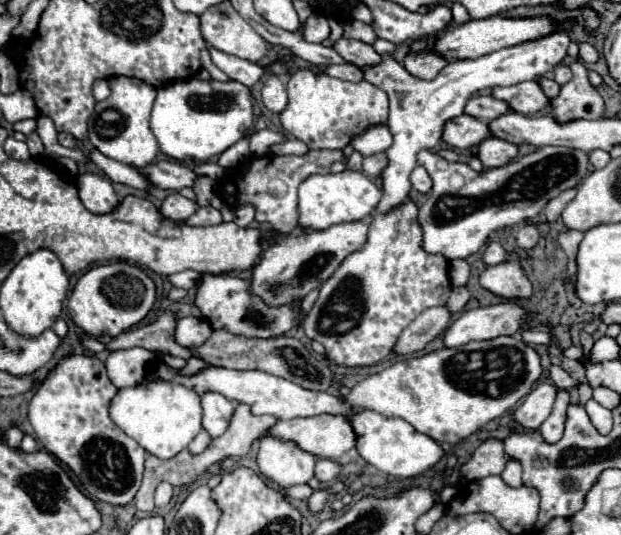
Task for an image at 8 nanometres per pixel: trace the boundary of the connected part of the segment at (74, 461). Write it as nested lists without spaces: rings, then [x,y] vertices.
[[[69,354],[61,358],[45,376],[41,386],[37,388],[35,396],[29,402],[29,422],[35,430],[35,436],[41,440],[41,444],[47,448],[47,452],[55,454],[59,460],[69,464],[69,468],[79,476],[89,496],[109,502],[109,504],[129,504],[135,496],[135,492],[141,486],[143,476],[143,460],[145,450],[129,438],[119,426],[113,424],[109,418],[109,406],[115,398],[117,388],[107,378],[105,364],[97,356],[85,356],[85,354]]]

